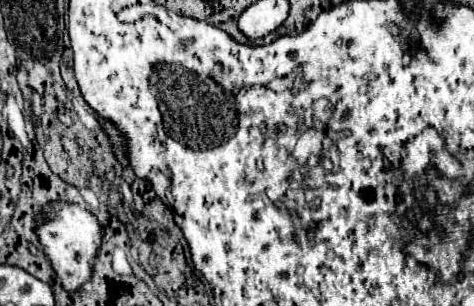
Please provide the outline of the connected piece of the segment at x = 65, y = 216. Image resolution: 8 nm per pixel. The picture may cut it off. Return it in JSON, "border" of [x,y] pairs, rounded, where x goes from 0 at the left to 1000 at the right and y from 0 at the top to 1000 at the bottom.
{"border":[[[112,667],[108,699],[112,719],[82,739],[82,778],[91,791],[99,843],[108,850],[112,882],[129,908],[133,941],[162,948],[175,922],[184,922],[184,908],[192,908],[188,856],[205,837],[205,810],[213,797],[213,732],[188,686],[162,667]]]}

